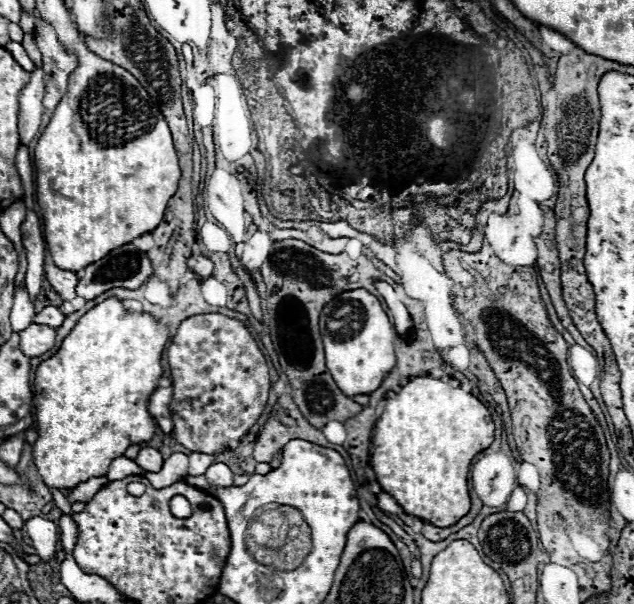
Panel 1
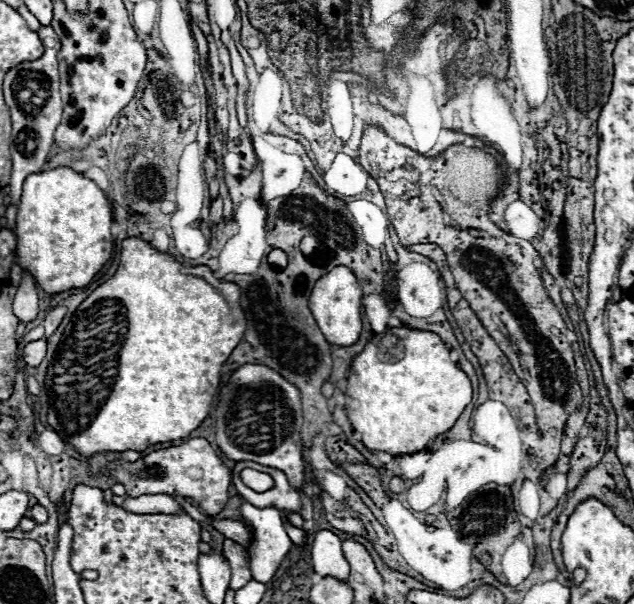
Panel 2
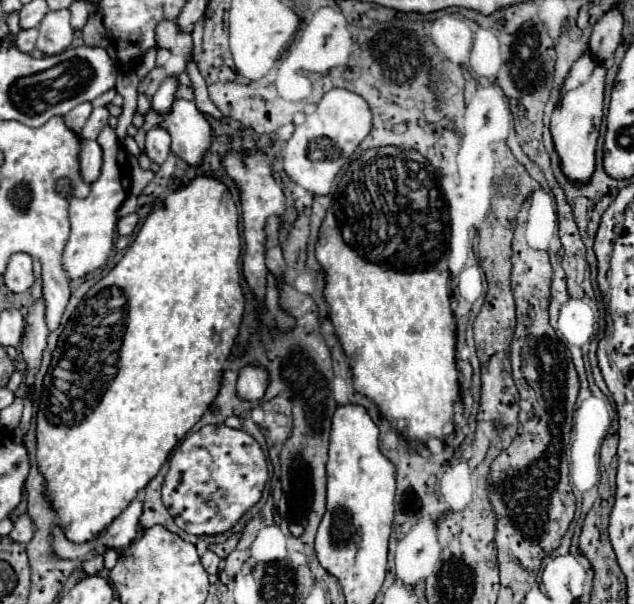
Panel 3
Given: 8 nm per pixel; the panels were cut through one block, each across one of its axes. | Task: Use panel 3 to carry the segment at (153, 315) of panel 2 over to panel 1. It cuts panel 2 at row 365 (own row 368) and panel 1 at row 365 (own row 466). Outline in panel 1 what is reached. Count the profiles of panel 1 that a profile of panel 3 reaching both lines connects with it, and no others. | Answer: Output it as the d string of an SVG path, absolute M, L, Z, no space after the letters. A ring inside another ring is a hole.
M108 298L100 304L96 304L92 310L88 310L72 328L72 332L64 338L60 350L44 360L38 368L36 368L36 394L34 394L34 406L36 406L36 420L38 420L38 440L32 446L32 456L34 456L34 464L42 476L42 482L48 488L58 488L58 490L70 490L76 488L80 482L86 482L94 476L104 476L108 472L108 466L114 458L122 456L128 448L128 444L140 444L140 442L148 442L154 434L156 422L154 418L148 414L148 398L154 392L154 388L158 386L158 380L162 376L162 366L160 366L160 358L162 358L162 350L166 346L168 340L168 328L158 324L150 314L130 314L122 308L122 302L116 298Z

